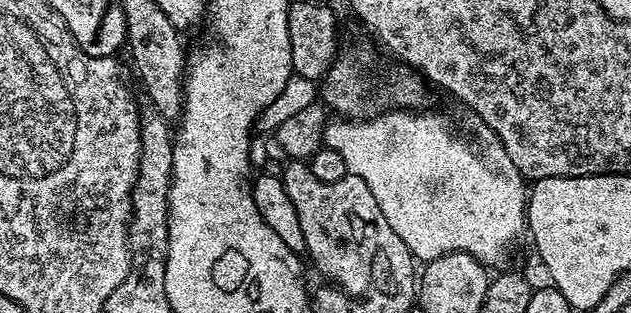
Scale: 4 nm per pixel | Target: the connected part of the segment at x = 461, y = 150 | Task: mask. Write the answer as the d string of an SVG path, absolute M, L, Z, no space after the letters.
M397 108L394 109L392 112L385 112L389 114L385 114L379 118L370 117L369 119L342 119L342 118L335 118L331 121L328 121L325 125L325 137L324 137L324 145L337 153L339 156L343 157L343 164L346 164L348 174L353 176L359 176L364 180L367 184L367 188L371 188L371 196L375 196L375 201L379 203L379 209L382 210L383 216L387 219L387 224L391 224L391 229L395 232L395 236L399 236L399 240L403 240L403 244L407 244L407 248L412 252L414 259L420 260L422 263L426 262L434 262L437 258L443 256L444 254L454 254L454 252L463 252L464 254L471 255L472 258L479 259L482 264L484 264L487 268L494 268L493 266L501 266L497 268L505 268L505 266L509 262L509 254L508 250L512 248L513 241L516 240L517 237L520 236L522 233L523 235L526 233L527 230L527 182L526 179L522 178L521 173L513 167L511 164L511 160L507 156L507 152L501 147L499 144L492 144L493 146L489 146L486 150L480 150L477 146L472 146L471 143L468 142L465 138L460 138L459 135L456 134L455 131L449 127L449 122L447 119L444 118L441 114L417 114L421 112L410 112L408 109L405 108Z

